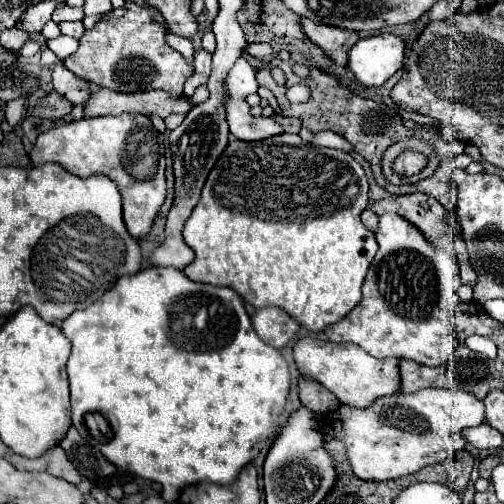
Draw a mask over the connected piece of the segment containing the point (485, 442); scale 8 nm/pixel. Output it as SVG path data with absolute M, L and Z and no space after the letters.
M481 424L477 428L467 428L463 432L463 436L467 438L467 442L479 450L485 448L499 448L503 442L503 434L497 432L495 428L491 428L489 424Z

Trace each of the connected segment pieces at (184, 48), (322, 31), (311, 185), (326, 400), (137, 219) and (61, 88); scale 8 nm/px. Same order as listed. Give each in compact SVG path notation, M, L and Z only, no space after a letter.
M165 24L165 34L167 34L167 40L169 40L169 44L171 44L175 50L179 50L181 54L185 54L185 58L187 58L189 62L193 62L193 52L195 52L195 48L193 48L191 40L189 40L189 38L175 36L175 34L173 34L173 32L167 28L167 24Z
M299 18L299 22L305 36L313 44L317 44L337 66L347 64L347 52L359 40L357 32L337 26L327 26L327 24L315 24L309 18Z
M277 134L273 138L257 140L257 142L243 142L243 140L231 140L223 154L219 156L217 164L207 176L207 182L203 186L199 204L193 208L189 220L183 226L183 240L185 244L195 252L195 260L183 270L189 280L195 282L207 282L217 286L227 286L235 290L245 302L249 302L253 308L265 308L265 306L277 306L283 308L291 318L295 318L301 326L307 330L319 332L327 326L335 324L337 320L345 318L359 302L361 302L361 284L363 278L371 266L371 260L377 252L375 234L369 232L361 224L361 212L367 208L367 176L359 162L353 160L351 154L335 148L323 148L315 144L307 144L299 138L299 134Z
M305 378L299 380L299 396L301 396L301 404L305 408L319 412L319 414L331 412L339 406L339 400L331 392L325 392L325 388L321 388L319 384L305 380Z
M127 112L121 116L83 118L55 126L37 138L29 156L35 166L57 162L65 166L65 170L81 178L89 178L93 174L111 178L123 198L123 222L127 226L127 232L137 240L149 234L167 194L163 138L153 128L151 120L143 114Z
M63 62L55 64L55 70L53 70L53 90L57 94L61 94L63 98L67 98L71 104L79 104L79 102L85 102L89 98L87 82L77 78L73 72L69 72Z

